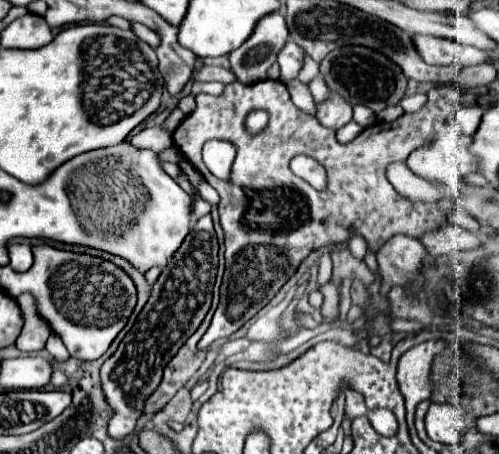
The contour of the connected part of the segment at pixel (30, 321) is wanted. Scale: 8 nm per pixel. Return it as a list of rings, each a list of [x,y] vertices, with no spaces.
[[[22,293],[18,297],[18,303],[22,307],[22,313],[24,313],[24,329],[16,341],[16,347],[20,351],[28,351],[28,353],[36,353],[36,351],[42,351],[44,345],[46,345],[46,339],[50,335],[50,325],[40,317],[38,309],[36,309],[36,299],[34,295],[30,293]]]

